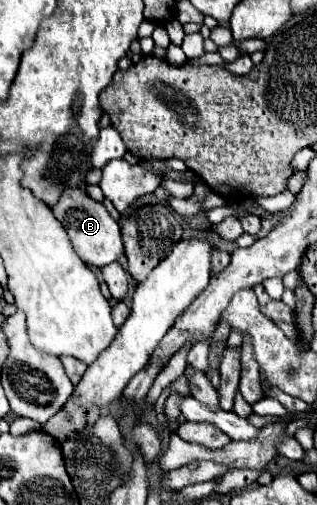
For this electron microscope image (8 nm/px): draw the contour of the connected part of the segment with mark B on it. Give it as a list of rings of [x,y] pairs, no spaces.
[[[65,189],[59,203],[53,207],[53,215],[57,217],[57,221],[63,223],[77,255],[89,267],[105,267],[125,255],[117,221],[113,221],[111,215],[107,213],[107,209],[103,207],[103,203],[93,201],[85,193],[85,189]]]

